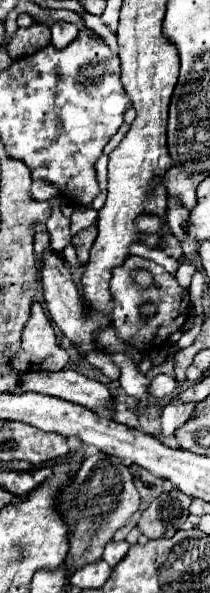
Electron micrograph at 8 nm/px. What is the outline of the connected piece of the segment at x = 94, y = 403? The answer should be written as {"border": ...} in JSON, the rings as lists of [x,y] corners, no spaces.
{"border":[[[60,370],[60,372],[28,372],[18,382],[22,392],[38,392],[54,398],[62,398],[74,404],[80,404],[88,410],[94,410],[104,416],[112,416],[114,410],[110,410],[106,404],[112,402],[110,390],[90,380],[74,370]]]}

